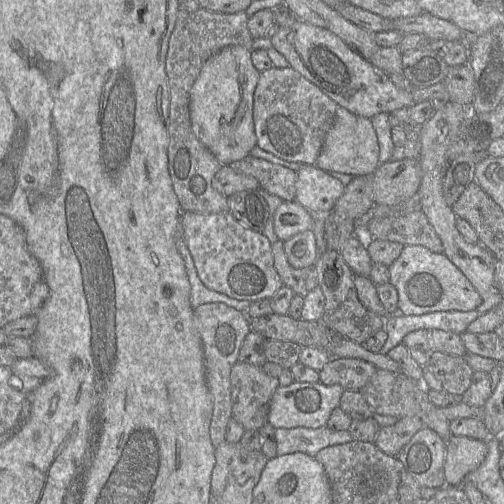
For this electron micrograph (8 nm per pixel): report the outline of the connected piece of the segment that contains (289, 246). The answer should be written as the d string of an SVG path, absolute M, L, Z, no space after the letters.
M306 230L284 241L284 252L289 264L297 269L314 266L317 260L316 238L312 230Z

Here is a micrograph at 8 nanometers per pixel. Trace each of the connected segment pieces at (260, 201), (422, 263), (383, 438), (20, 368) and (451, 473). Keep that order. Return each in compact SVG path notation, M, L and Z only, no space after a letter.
M259 189L237 192L227 198L229 211L239 223L256 232L263 232L269 207Z
M404 245L399 257L389 266L390 283L398 292L398 311L421 315L437 311L471 311L482 299L462 271L444 253L435 253L421 245Z
M419 416L400 418L394 425L380 427L375 445L389 456L397 456L412 436L424 427Z
M35 357L18 358L9 368L13 373L10 384L26 395L30 395L51 376L50 368Z
M452 435L446 441L444 475L450 486L462 486L466 477L476 470L488 453L486 440Z

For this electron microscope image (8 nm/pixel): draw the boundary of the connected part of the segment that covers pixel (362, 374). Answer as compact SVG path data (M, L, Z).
M331 358L319 371L320 382L339 384L344 390L361 390L376 373L377 368L359 358Z

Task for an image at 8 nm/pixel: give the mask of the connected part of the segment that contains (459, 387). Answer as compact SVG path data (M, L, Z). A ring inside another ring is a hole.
M442 351L429 353L428 362L423 367L423 377L424 370L432 372L444 390L455 396L462 396L469 388L474 372L463 356Z

